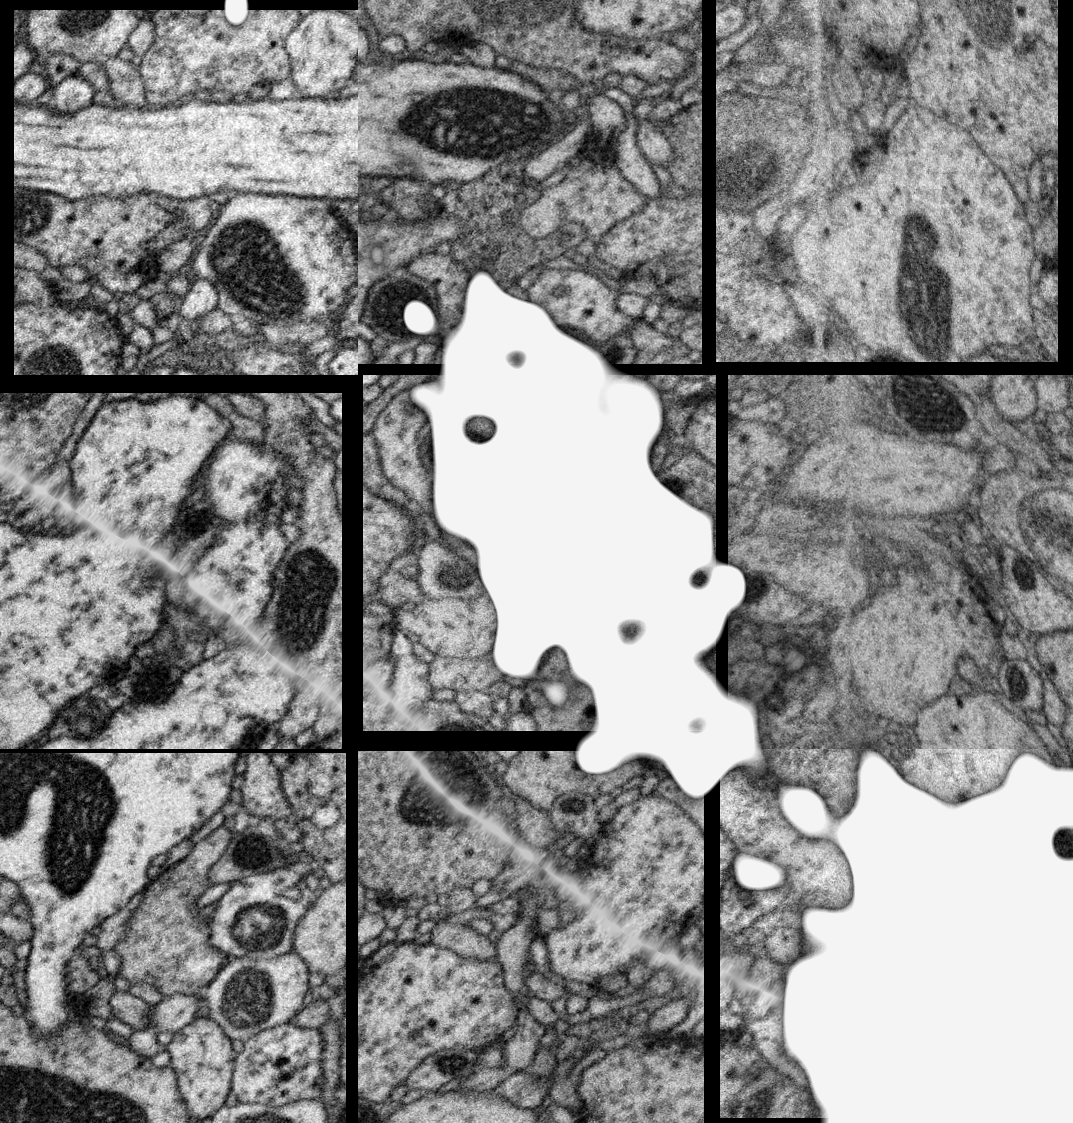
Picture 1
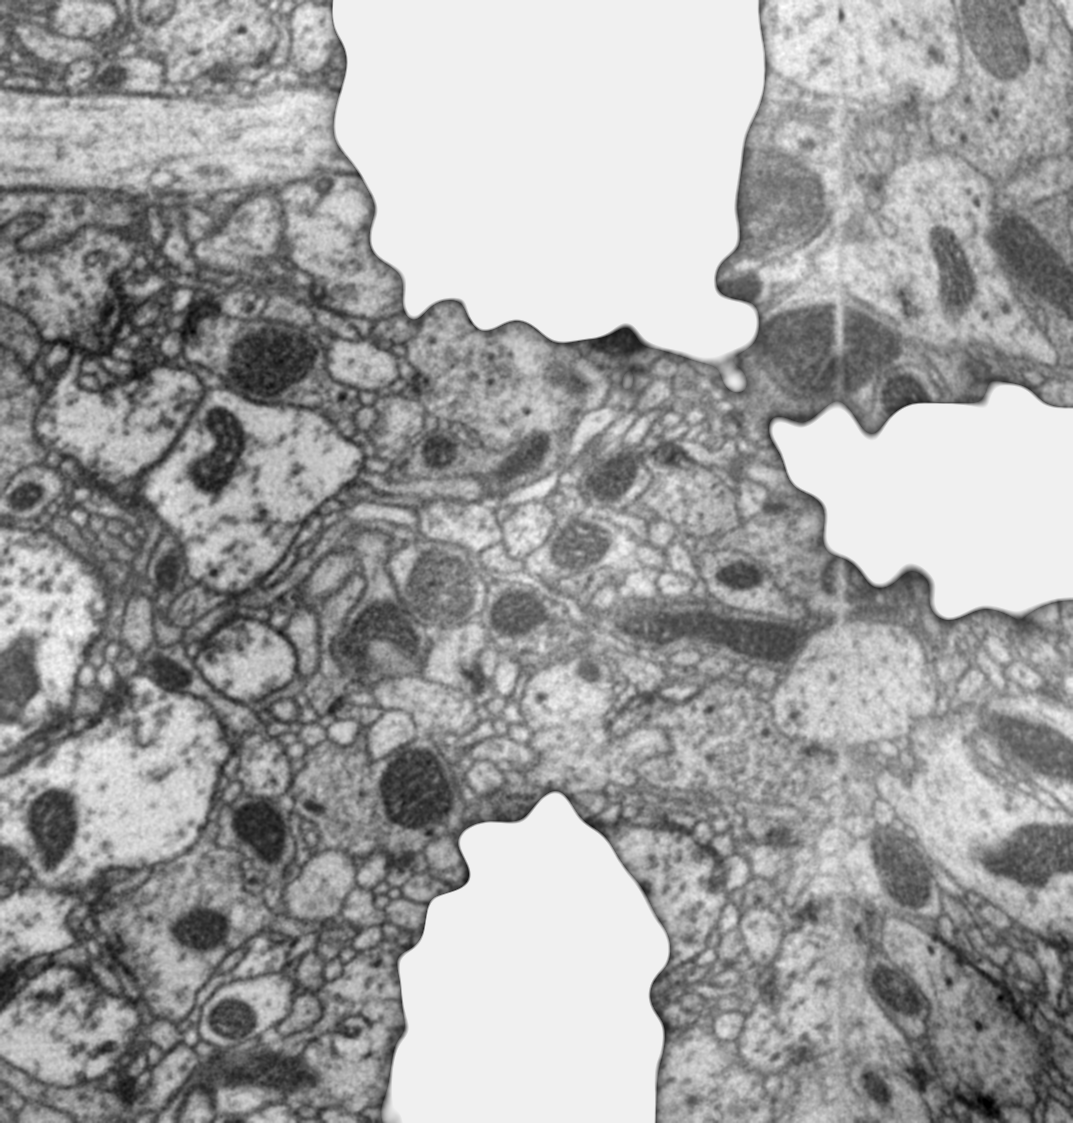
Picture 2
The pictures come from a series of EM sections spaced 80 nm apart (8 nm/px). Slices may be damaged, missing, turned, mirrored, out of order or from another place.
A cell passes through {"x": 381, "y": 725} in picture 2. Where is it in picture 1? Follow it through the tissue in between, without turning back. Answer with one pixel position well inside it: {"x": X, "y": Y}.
{"x": 409, "y": 684}

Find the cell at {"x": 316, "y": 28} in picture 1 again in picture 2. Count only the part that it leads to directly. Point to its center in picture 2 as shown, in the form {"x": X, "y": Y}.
{"x": 315, "y": 30}

